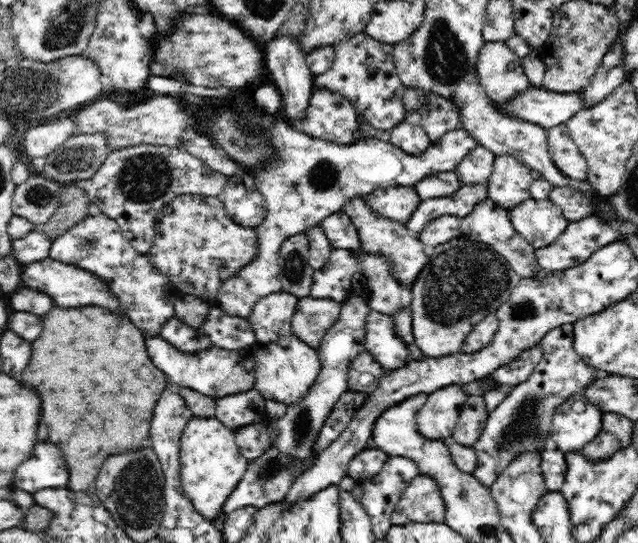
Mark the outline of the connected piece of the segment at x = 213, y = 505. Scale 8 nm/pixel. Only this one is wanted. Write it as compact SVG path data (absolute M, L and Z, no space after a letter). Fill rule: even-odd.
M194 416L183 430L180 442L180 474L182 477L181 486L183 492L189 497L194 509L199 514L207 517L210 521L213 520L213 518L219 518L219 516L223 514L223 504L225 504L225 501L229 498L229 494L233 492L237 483L242 480L249 464L247 459L241 454L239 446L236 444L234 432L215 417L202 418Z

